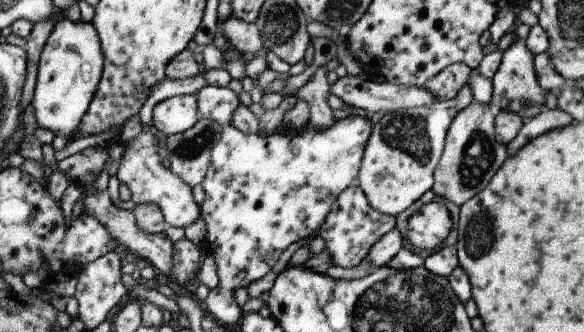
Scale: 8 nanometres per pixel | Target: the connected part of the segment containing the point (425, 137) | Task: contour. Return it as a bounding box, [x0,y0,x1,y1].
[357,82,472,216]

